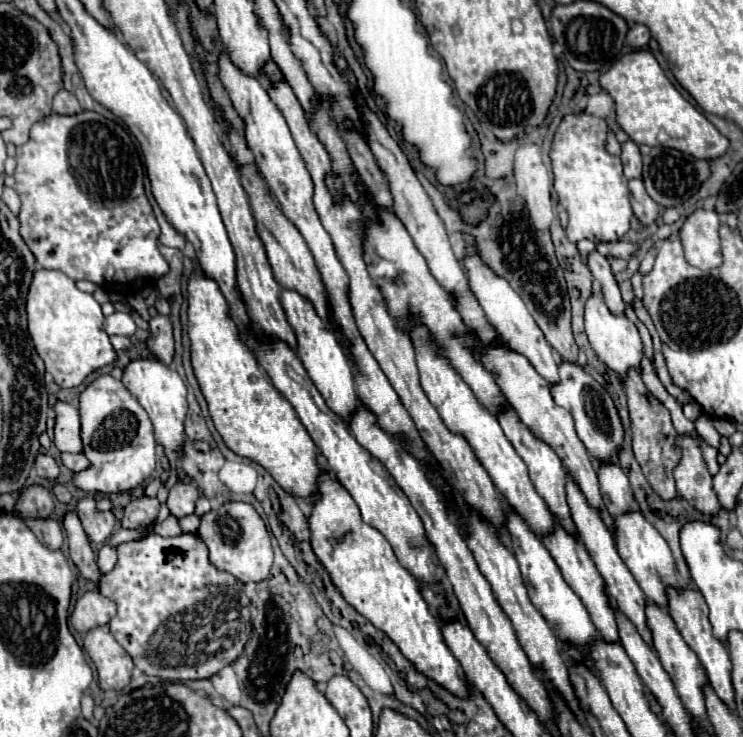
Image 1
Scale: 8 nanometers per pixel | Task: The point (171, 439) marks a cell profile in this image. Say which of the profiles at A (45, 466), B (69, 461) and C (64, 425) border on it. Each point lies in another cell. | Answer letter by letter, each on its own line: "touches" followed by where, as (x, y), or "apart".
A: apart
B: apart
C: apart

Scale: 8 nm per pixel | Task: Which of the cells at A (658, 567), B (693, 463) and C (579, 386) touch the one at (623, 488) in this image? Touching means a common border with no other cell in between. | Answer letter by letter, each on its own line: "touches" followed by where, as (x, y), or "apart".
A: touches (623, 511)
B: apart
C: touches (605, 460)

